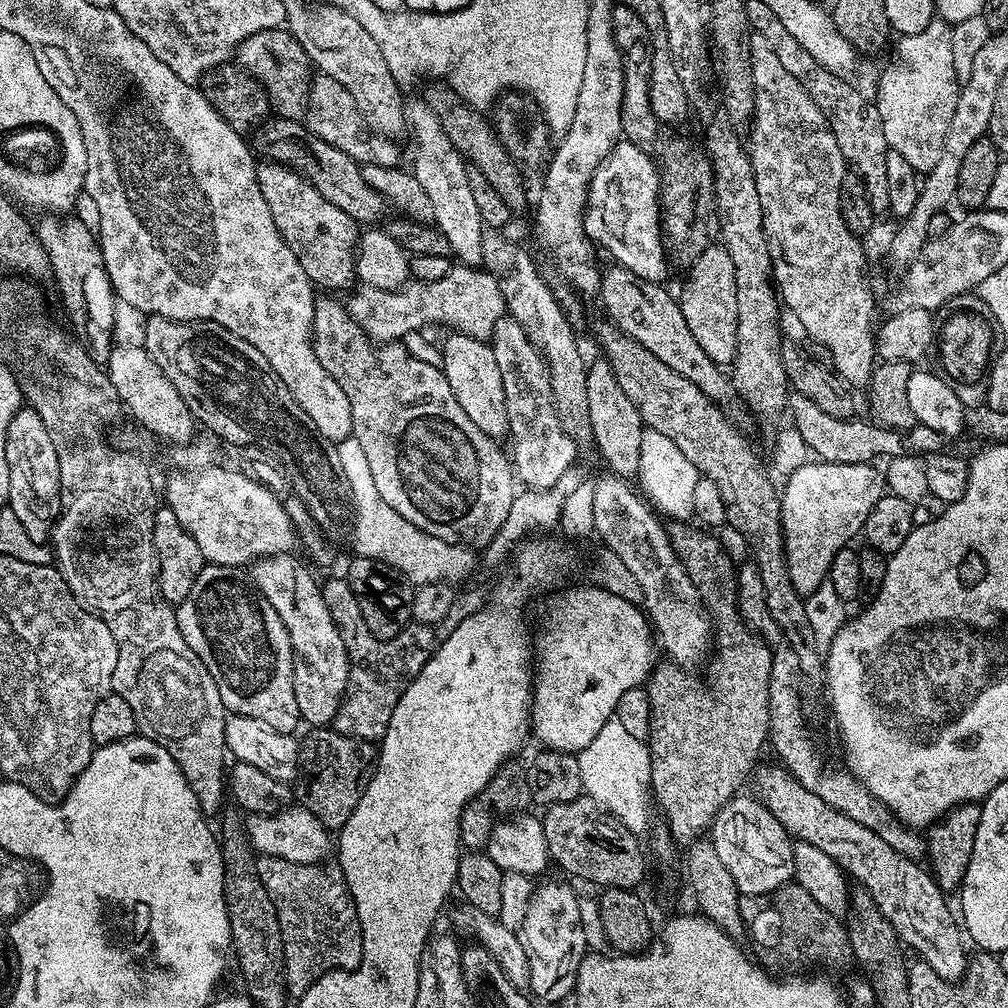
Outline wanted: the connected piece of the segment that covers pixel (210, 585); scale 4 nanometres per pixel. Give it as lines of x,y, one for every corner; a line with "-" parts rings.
205,563
204,569
198,574
198,578
194,578
194,586
190,586
190,594
186,594
184,601
176,608
178,626
182,630
182,638
186,638
186,646
190,646
190,650
194,650
194,654
198,654
198,658
202,658
206,670
210,670
210,678
214,678
214,682
218,686
218,694
229,713
258,718
258,722
266,722
266,726
274,726
274,730
279,732
295,733
296,727
301,727
302,721
298,710
298,698
294,698
294,674
292,673
294,653
290,646
290,634
286,634
286,626
282,626
282,618
278,618
278,610
274,610
274,606
270,606
268,599
256,589
251,575
247,571
244,573
244,571
243,567
231,568
221,564

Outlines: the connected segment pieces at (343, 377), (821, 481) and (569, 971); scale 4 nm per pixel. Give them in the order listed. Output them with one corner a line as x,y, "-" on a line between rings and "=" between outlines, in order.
324,294
324,297
321,298
320,296
315,301
314,316
312,318
314,354
318,354
318,362
322,362
326,374
330,374
330,378
334,378
334,382
338,382
338,386
342,386
342,391
350,401
350,414
352,415
351,435
358,438
362,451
366,453
366,459
370,466
370,475
374,477
374,486
378,486
378,494
382,498
382,502
386,502
386,506
398,510
398,514
402,514
402,518
406,518
406,522
418,526
418,530
422,530
434,538
442,538
451,544
465,546
480,544
480,546
487,546
496,537
498,530
502,530
502,522
506,522
506,514
510,514
512,499
518,495
518,488
514,483
514,473
509,457
502,448
500,450
496,446
497,441
493,437
487,436
485,432
478,430
478,426
474,426
474,422
470,422
466,410
462,410
462,406
458,406
458,398
454,398
454,390
450,390
450,382
446,382
444,373
439,367
430,365
429,362
424,362
421,358
416,357
414,352
410,352
404,347
403,343
380,342
375,344
362,330
362,326
358,326
358,322
352,320
347,307
341,301
339,304
338,301
331,300
328,296
331,295
=
834,461
823,462
807,462
801,468
794,469
794,471
786,476
784,488
782,484
782,491
779,493
780,497
780,525
784,531
784,557
788,563
790,570
790,582
798,590
798,594
802,597
808,597
811,593
818,589
820,584
828,579
828,567
830,562
834,562
834,554
838,554
838,550
849,547
853,543
852,539
855,536
861,535
866,518
870,514
870,510
874,510
874,506
878,502
878,498
882,498
886,494
885,477
882,475
881,469
874,468
871,463
863,464
839,464
=
548,880
545,884
535,885
526,906
526,918
518,929
518,935
530,962
530,992
537,1001
549,1000
556,1004
573,995
578,966
588,948
578,915
579,900
577,893
572,893
570,885
560,880

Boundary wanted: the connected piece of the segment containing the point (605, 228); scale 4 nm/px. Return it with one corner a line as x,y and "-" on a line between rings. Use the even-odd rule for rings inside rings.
623,138
617,140
612,153
603,160
588,184
588,198
584,210
584,233
593,245
601,244
615,263
629,268
643,280
667,281
669,257
662,239
662,209
660,206
660,173
656,161
645,149
634,146

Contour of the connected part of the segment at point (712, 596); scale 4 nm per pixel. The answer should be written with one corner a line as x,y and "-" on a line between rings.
676,522
668,528
672,549
676,552
680,565
690,574
694,586
704,600
709,617
714,625
714,652
716,657
708,664
708,684
687,676
681,665
671,662
657,663
646,681
650,698
650,734
647,738
650,754
650,796
660,807
662,815
668,819
667,835
677,844
687,846
701,839
720,809
737,795
743,780
749,779
756,758
766,748
769,739
768,727
768,687
770,686
773,649
756,635
740,618
740,606
736,602
736,572
732,560
724,553
724,548
715,540
711,531
688,522

